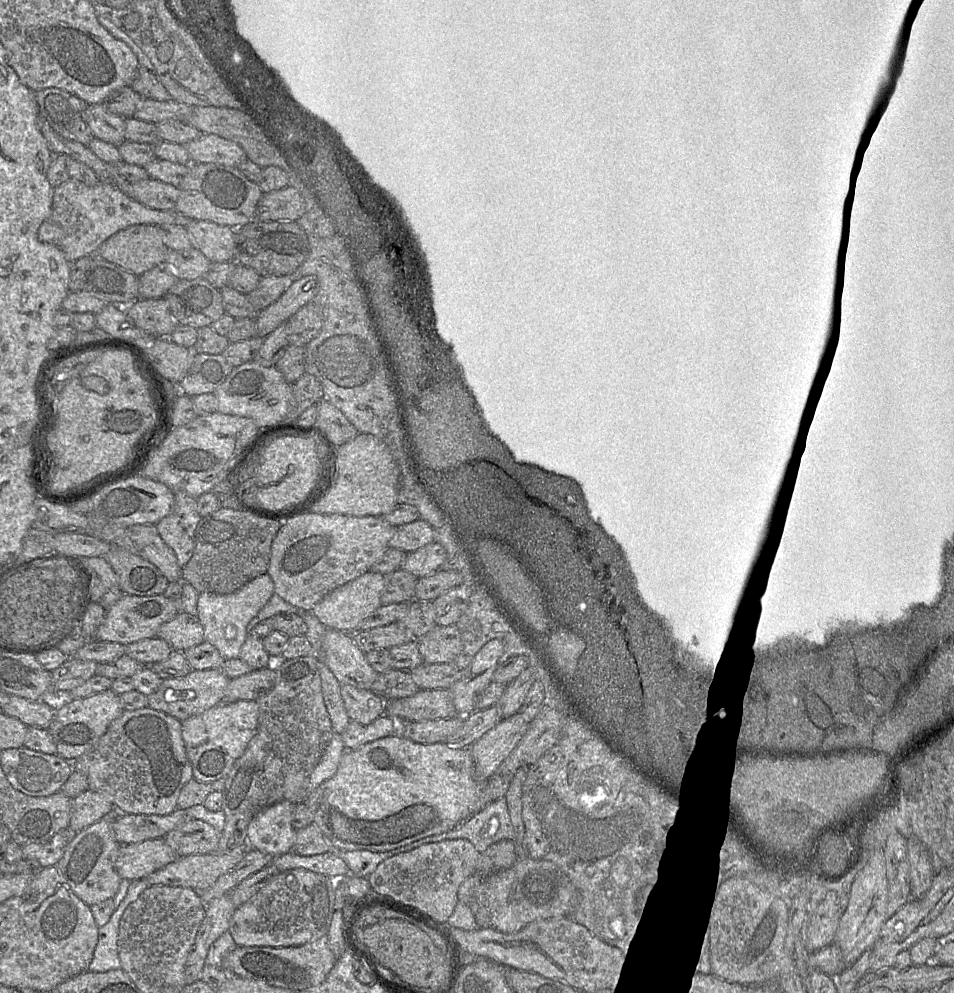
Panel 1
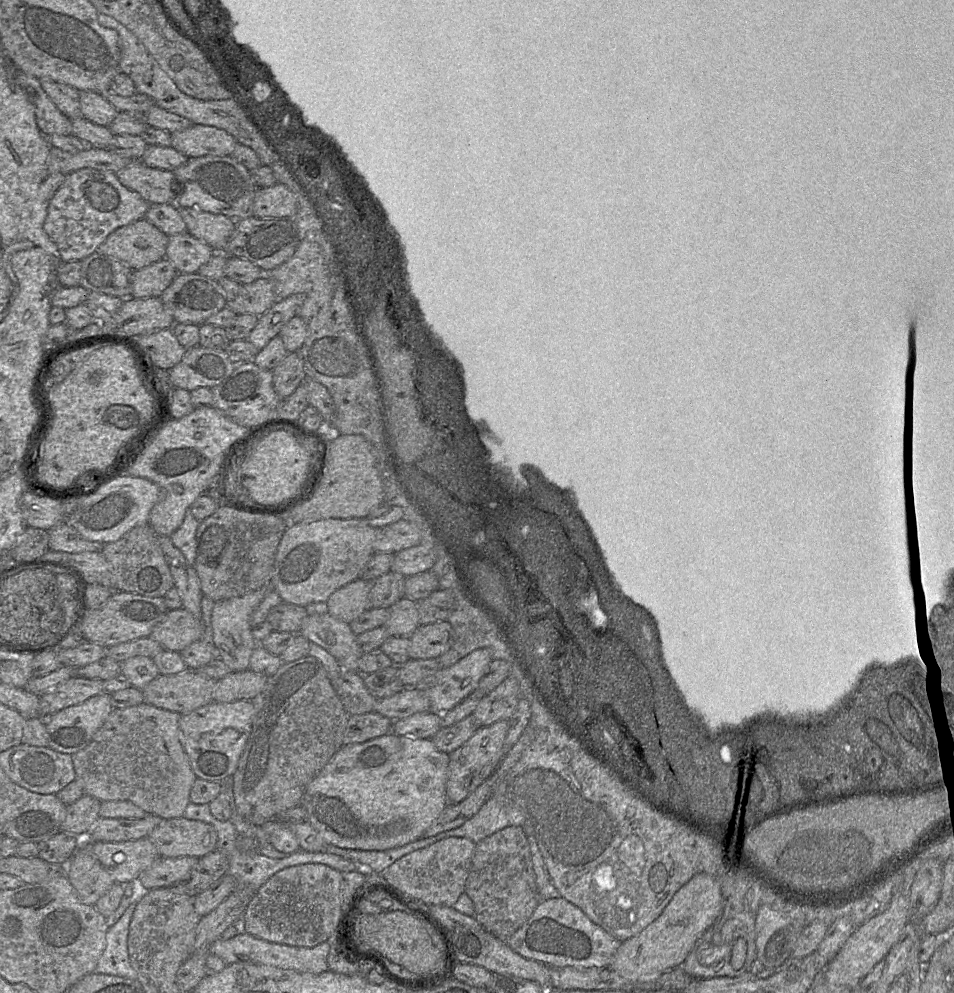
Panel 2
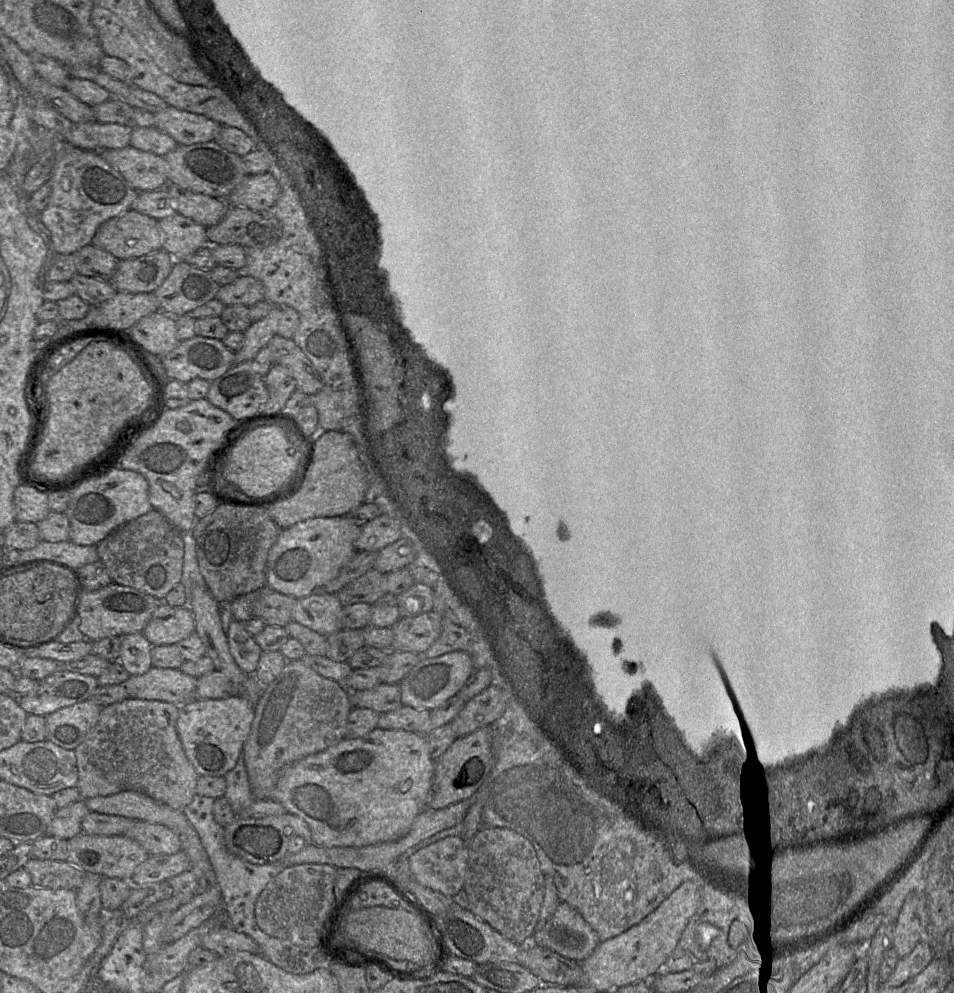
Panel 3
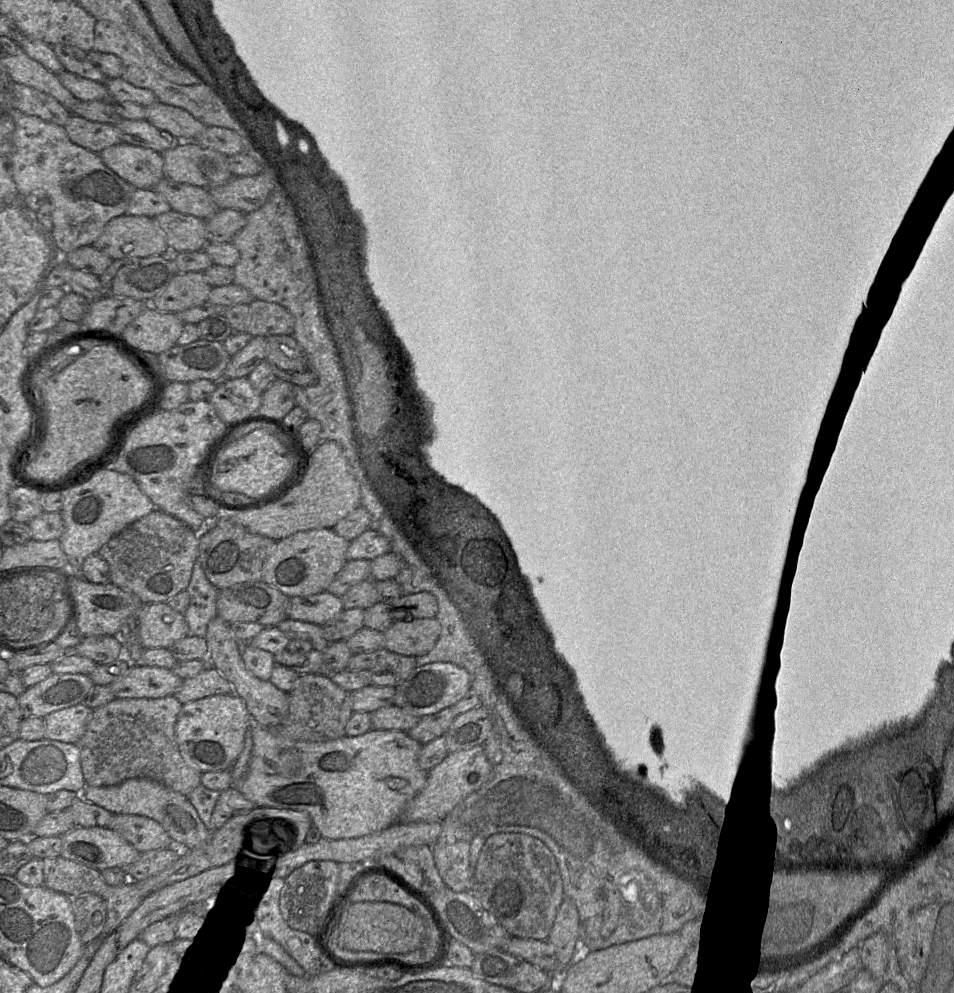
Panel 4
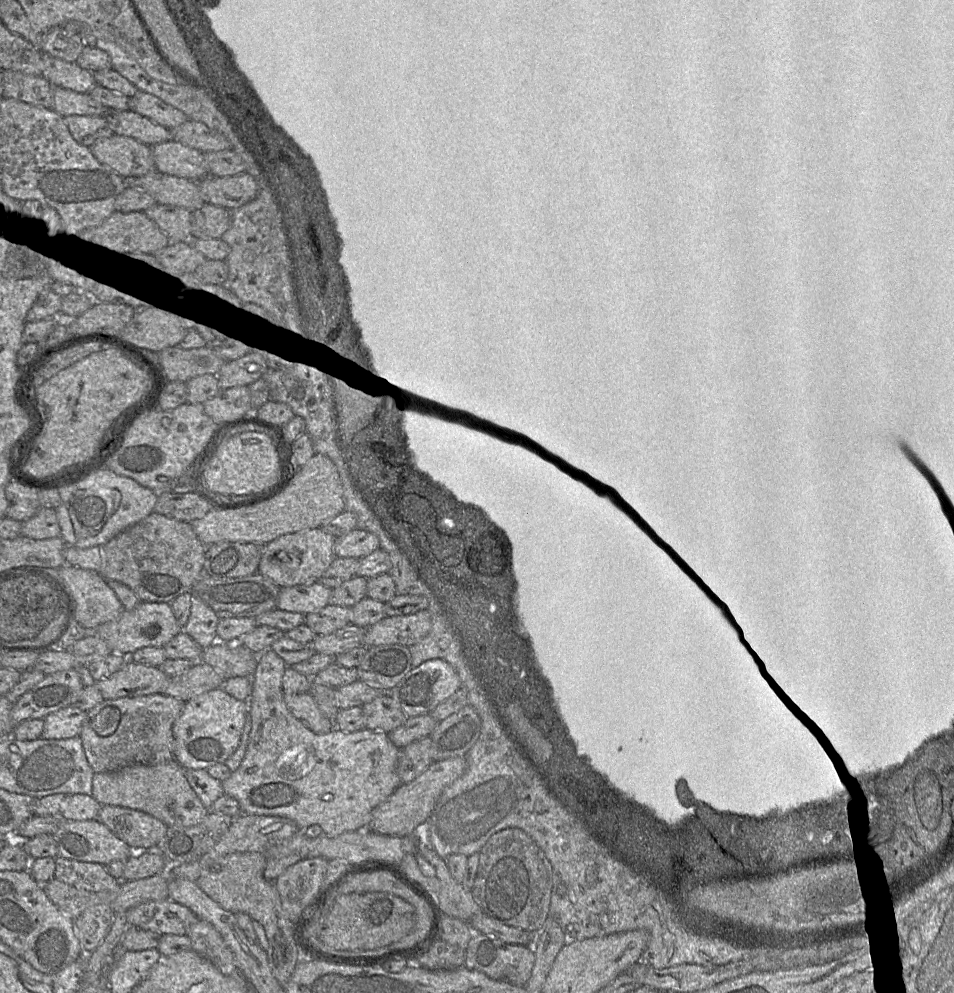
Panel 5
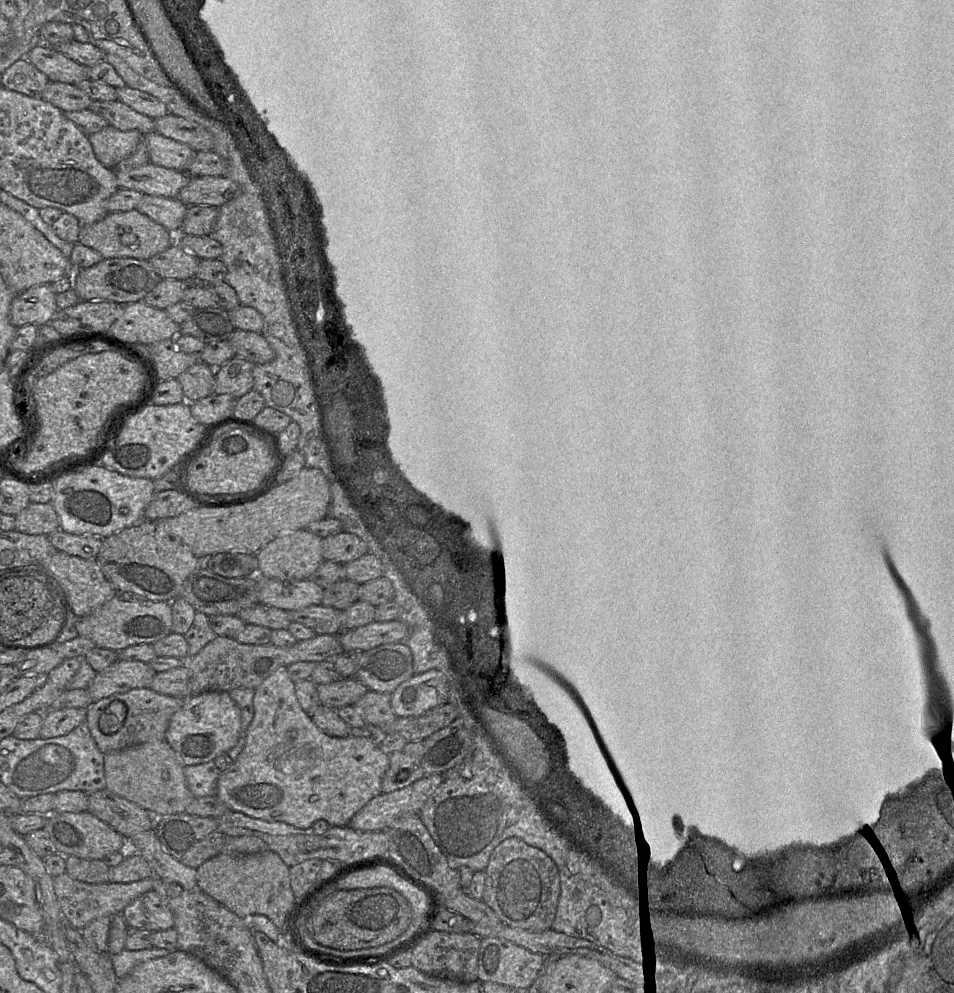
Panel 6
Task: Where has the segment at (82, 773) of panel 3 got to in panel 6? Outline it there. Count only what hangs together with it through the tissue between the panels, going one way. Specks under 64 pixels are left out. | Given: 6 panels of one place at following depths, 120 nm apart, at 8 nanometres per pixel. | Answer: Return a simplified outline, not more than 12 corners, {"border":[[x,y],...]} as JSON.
{"border":[[150,688],[93,701],[85,723],[106,755],[166,740],[185,698]]}

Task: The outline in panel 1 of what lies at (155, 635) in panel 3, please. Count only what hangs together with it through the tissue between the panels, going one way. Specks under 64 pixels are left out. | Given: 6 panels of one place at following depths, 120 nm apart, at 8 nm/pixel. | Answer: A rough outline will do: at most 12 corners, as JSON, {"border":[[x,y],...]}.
{"border":[[180,611],[163,623],[156,637],[172,650],[202,643],[197,615]]}

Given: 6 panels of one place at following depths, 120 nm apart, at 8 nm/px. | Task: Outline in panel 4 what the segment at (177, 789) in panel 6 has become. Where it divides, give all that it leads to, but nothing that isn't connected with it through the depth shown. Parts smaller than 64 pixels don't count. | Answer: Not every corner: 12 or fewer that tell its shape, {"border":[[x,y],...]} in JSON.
{"border":[[150,779],[80,795],[113,815],[157,821],[175,844],[206,846],[211,832],[187,796]]}

